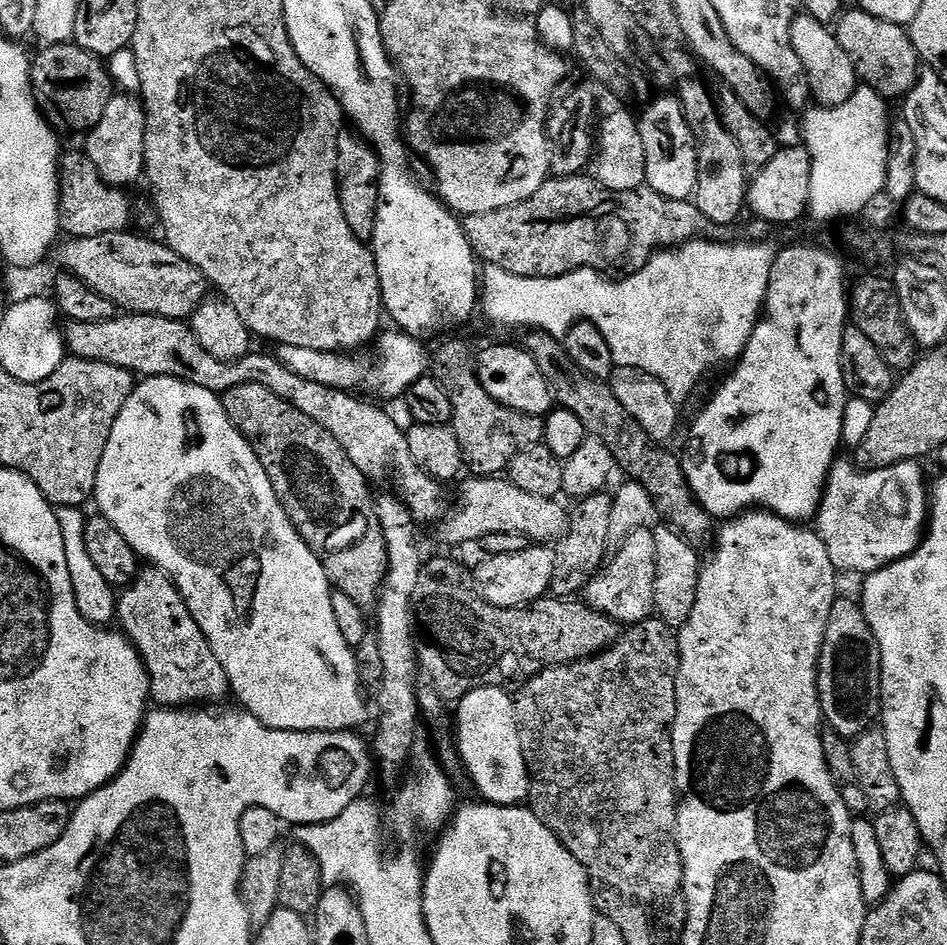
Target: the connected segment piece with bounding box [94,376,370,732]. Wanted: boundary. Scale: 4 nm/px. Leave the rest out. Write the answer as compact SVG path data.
M149 376L141 379L133 387L130 398L126 398L126 406L108 432L106 450L102 454L94 485L94 504L95 500L103 523L116 530L141 561L149 560L153 569L163 572L175 584L194 622L198 622L198 630L202 630L210 650L214 650L214 658L222 662L231 695L240 699L239 707L243 711L268 728L277 728L283 732L350 732L360 730L367 720L369 723L370 708L364 705L360 680L356 677L356 656L352 653L355 651L353 645L344 639L336 618L337 605L332 604L332 583L326 578L326 570L322 570L322 562L318 562L308 543L290 522L251 442L232 425L224 409L224 401L217 393L202 390L202 386L187 384L179 376Z

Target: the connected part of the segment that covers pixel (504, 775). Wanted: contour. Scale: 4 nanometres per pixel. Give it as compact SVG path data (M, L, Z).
M503 687L475 688L459 697L460 709L456 712L456 744L458 760L468 771L470 779L476 783L483 799L490 804L507 804L520 806L528 798L528 763L522 754L522 742L518 742L518 726L516 725L516 706L511 695L507 696Z

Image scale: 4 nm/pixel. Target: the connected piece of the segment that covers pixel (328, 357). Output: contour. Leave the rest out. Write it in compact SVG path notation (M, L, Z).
M399 330L391 331L385 331L371 347L361 351L357 360L351 360L353 357L348 354L319 352L285 344L279 345L278 359L294 374L318 382L322 386L345 390L361 388L362 391L369 392L364 393L369 397L381 396L384 400L399 401L404 393L410 390L410 386L414 386L414 382L418 382L418 378L422 378L429 371L430 356L427 351L424 353L425 345L416 337L408 336Z

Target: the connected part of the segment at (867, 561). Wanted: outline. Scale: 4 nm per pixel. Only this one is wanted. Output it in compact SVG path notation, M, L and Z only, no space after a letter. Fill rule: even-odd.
M844 458L837 459L836 463L832 465L832 469L828 474L828 482L824 486L824 497L820 500L820 511L814 517L814 528L815 531L819 532L822 542L826 546L826 554L830 554L830 562L836 568L837 573L860 572L859 574L867 574L869 572L877 572L902 558L906 558L916 550L916 547L919 546L920 541L924 538L926 525L930 519L930 500L928 497L930 488L926 480L924 484L924 472L920 467L919 463L905 462L895 464L889 468L883 468L882 470L866 472L857 468L851 459L844 460Z

